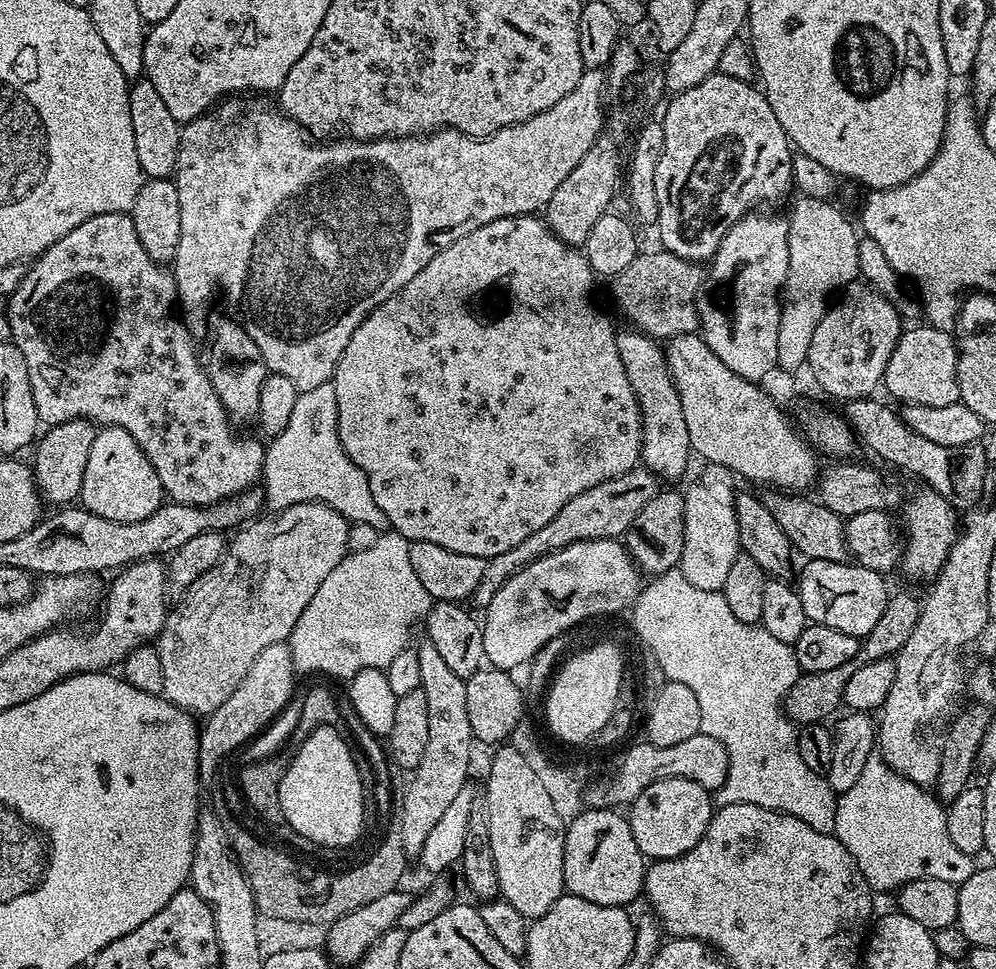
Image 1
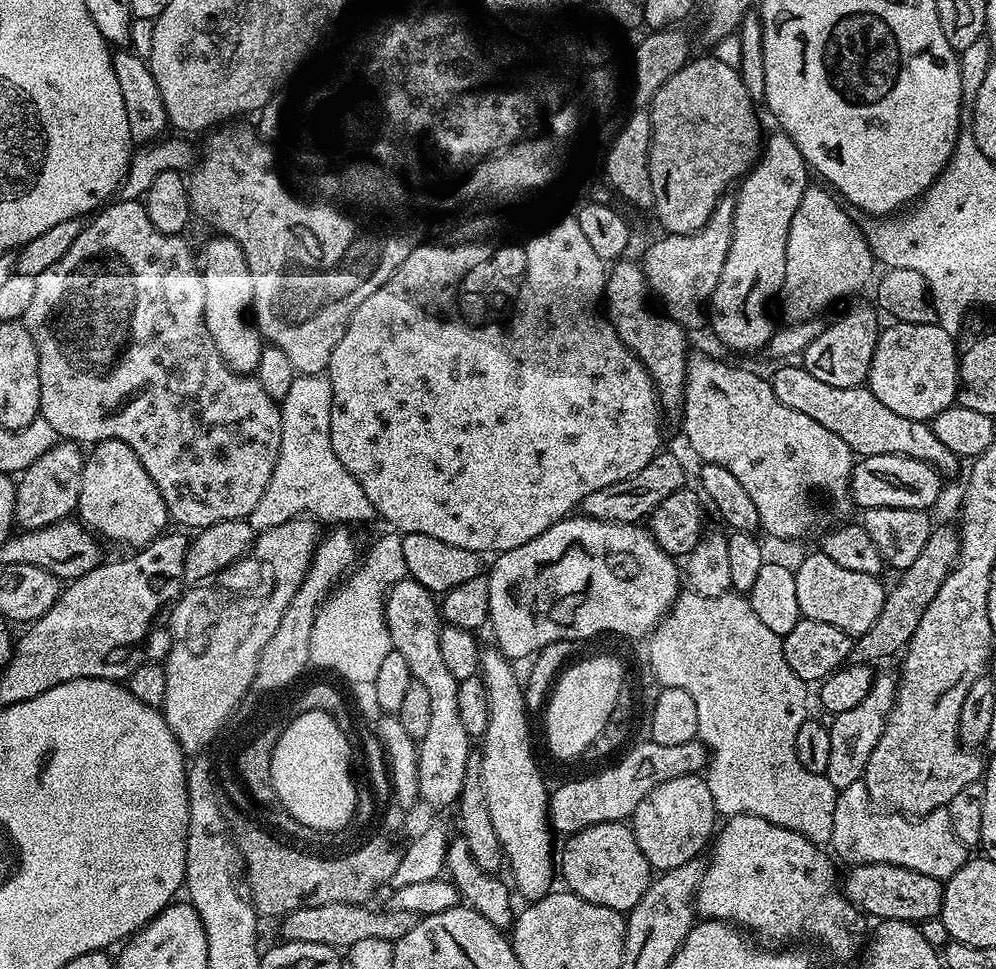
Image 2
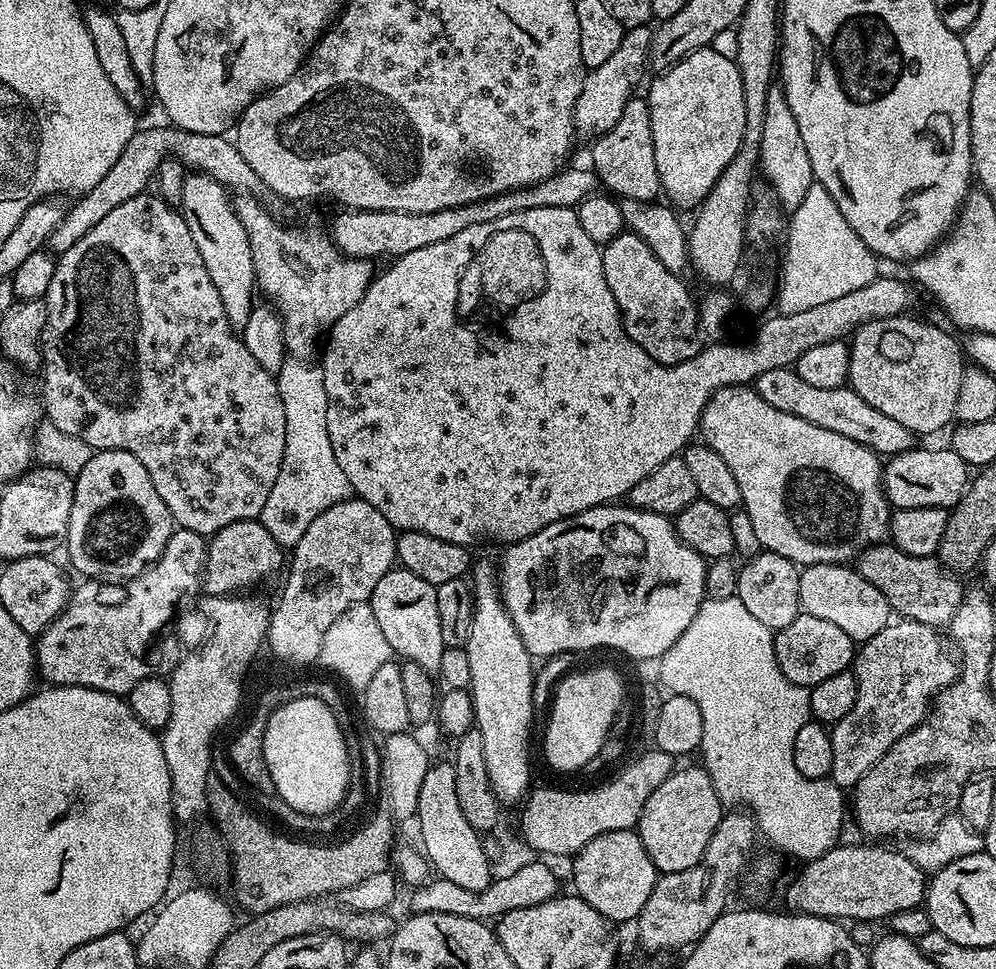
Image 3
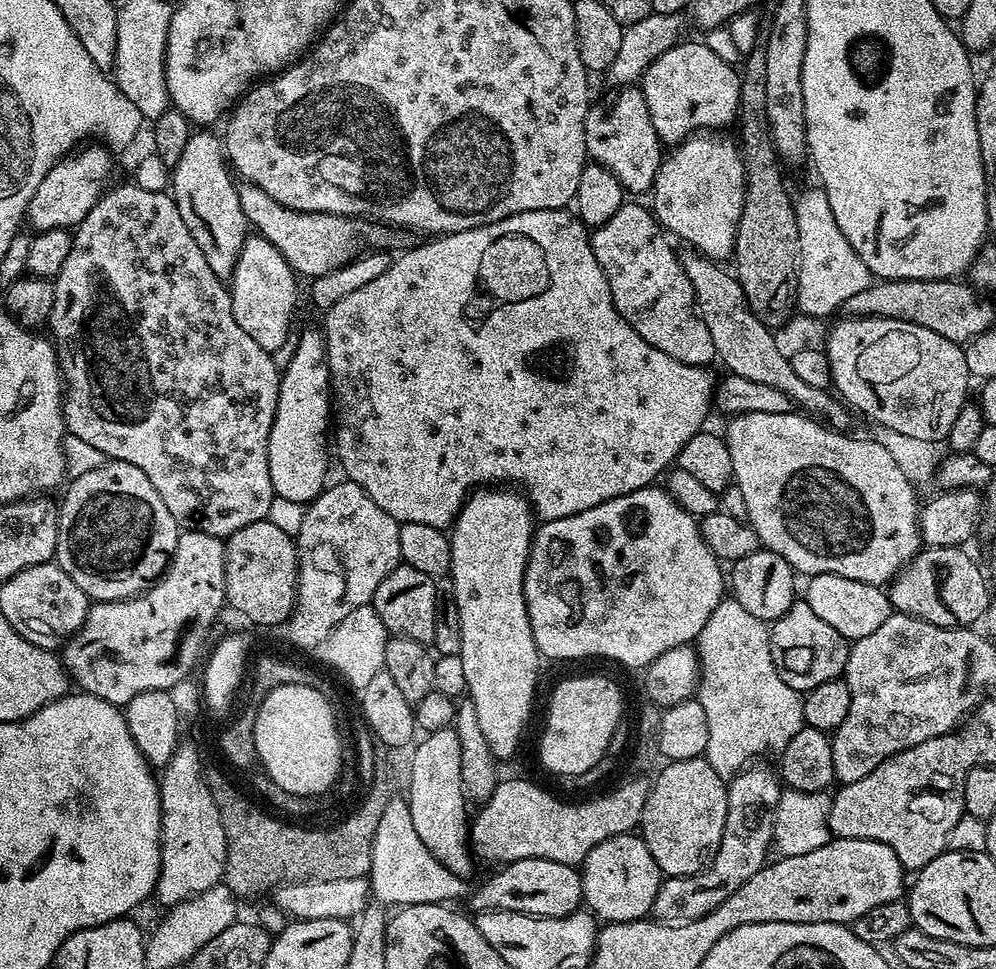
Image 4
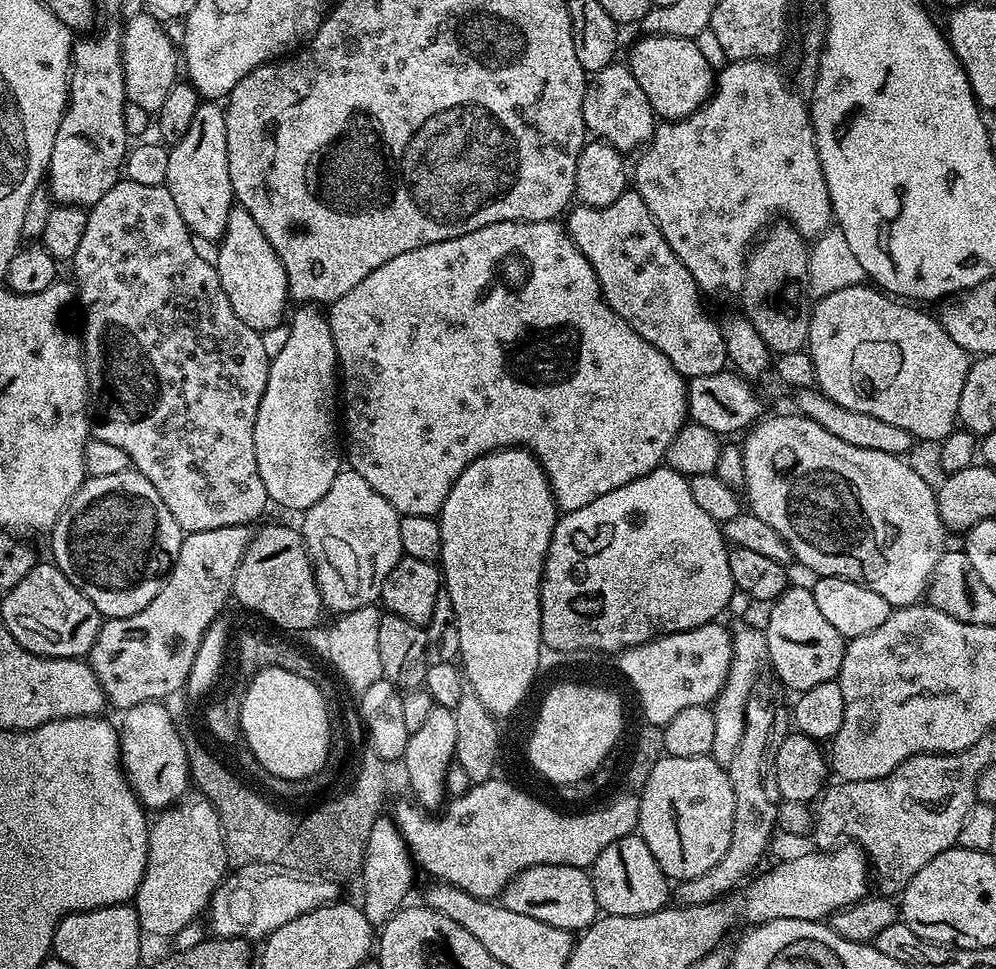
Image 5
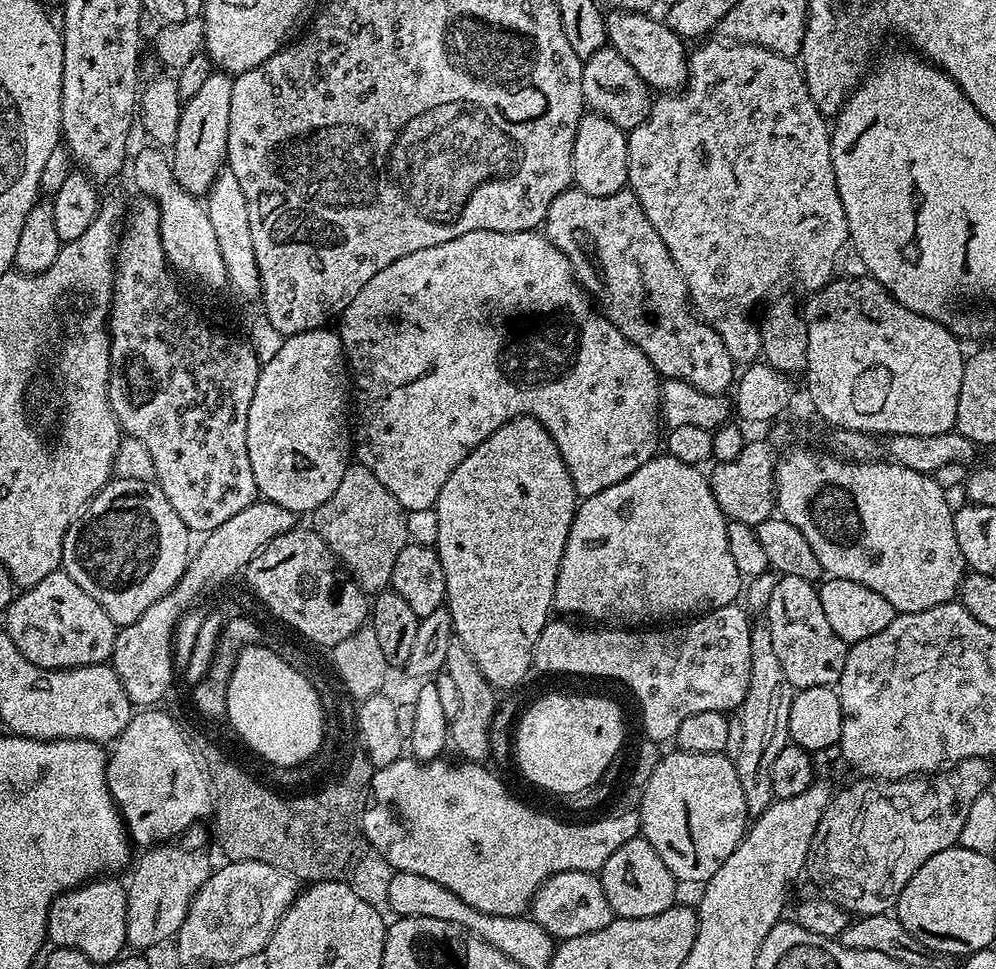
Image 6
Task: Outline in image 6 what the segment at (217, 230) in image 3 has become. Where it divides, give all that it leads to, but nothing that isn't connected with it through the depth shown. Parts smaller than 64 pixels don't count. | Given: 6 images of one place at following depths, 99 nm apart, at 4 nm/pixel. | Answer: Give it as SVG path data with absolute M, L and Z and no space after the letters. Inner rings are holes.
M213 71L194 98L183 101L177 137L170 147L174 178L182 190L206 194L220 172L228 154L228 127L230 126L230 90L233 77L227 72Z

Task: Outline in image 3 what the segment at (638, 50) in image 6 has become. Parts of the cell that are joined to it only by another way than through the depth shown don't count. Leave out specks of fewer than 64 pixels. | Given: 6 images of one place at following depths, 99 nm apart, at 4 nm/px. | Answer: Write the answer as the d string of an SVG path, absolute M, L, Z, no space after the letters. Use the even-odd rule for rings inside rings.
M709 46L686 54L686 58L682 58L673 68L667 68L665 72L659 73L655 77L657 80L649 86L648 93L646 93L648 109L650 110L650 134L654 134L654 166L658 166L660 187L663 195L665 197L668 195L666 197L667 203L677 210L695 209L699 206L706 198L706 194L710 194L714 182L718 182L722 170L726 170L726 166L734 158L734 154L738 154L738 146L742 146L742 134L746 130L746 98L742 98L742 74L738 74L735 59L729 53L727 56L726 53L719 52L718 49L719 47Z

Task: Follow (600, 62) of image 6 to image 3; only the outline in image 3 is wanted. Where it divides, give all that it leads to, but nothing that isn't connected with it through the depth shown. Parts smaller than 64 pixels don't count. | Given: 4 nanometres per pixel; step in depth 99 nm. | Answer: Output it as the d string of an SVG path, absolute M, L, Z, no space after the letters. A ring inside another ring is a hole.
M633 98L626 102L622 118L600 136L591 141L592 161L590 167L597 181L604 184L613 197L625 200L656 200L661 195L658 166L654 166L654 134L650 134L650 110L644 98Z

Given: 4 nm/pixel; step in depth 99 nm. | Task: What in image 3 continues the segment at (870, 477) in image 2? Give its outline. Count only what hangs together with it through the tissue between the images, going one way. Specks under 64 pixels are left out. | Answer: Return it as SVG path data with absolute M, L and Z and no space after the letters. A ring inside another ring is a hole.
M917 446L908 452L900 452L891 457L883 465L882 483L884 495L888 497L889 505L893 509L897 508L946 508L953 509L964 497L964 491L968 489L970 483L970 466L958 458L958 454L950 446L944 448L923 448Z

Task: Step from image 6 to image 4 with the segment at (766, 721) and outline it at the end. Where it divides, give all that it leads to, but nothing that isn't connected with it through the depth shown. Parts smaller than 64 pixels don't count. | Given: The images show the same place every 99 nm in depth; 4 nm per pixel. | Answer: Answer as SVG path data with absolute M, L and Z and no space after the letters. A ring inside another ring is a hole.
M752 762L740 769L727 781L726 826L718 850L704 869L693 876L669 876L661 879L660 889L654 898L651 915L666 924L679 924L693 920L702 914L710 914L714 906L722 906L746 878L754 878L769 859L769 850L773 847L772 826L776 807L782 791L777 773L772 772L764 762Z

